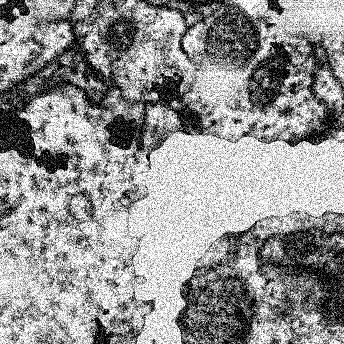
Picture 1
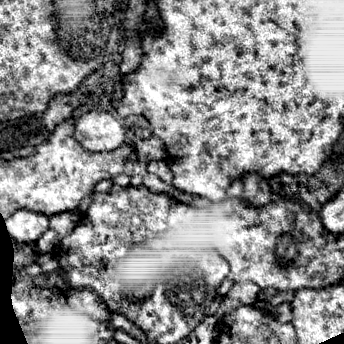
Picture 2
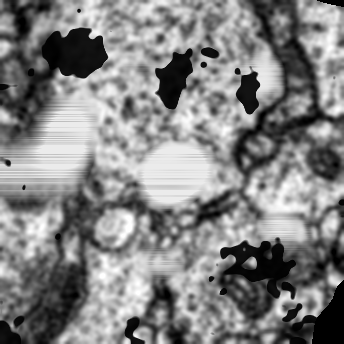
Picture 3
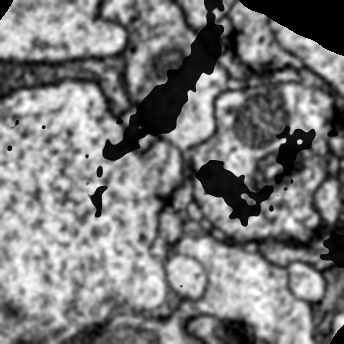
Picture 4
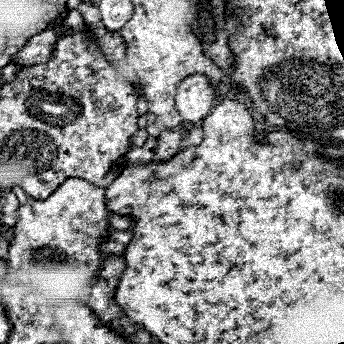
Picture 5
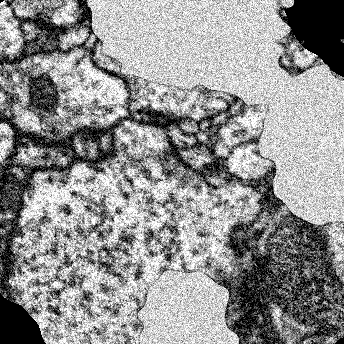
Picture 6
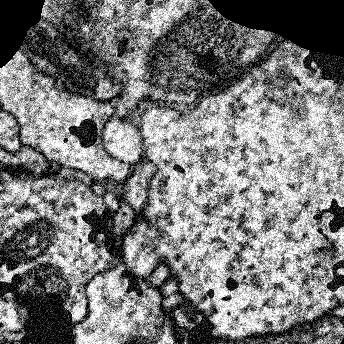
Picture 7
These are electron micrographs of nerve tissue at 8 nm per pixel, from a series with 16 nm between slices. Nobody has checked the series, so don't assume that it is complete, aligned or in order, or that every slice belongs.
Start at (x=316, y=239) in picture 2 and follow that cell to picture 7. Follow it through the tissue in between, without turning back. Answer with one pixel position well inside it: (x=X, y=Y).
(x=132, y=340)

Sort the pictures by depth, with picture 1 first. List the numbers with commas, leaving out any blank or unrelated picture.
1, 7, 4, 5, 6, 3, 2

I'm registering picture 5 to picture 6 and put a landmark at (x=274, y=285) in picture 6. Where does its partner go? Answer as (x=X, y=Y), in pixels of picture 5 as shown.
(x=317, y=125)

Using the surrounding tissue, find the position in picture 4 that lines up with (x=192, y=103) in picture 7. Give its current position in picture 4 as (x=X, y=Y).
(x=116, y=315)

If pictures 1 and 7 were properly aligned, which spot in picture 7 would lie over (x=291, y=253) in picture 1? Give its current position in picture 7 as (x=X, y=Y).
(x=91, y=78)

